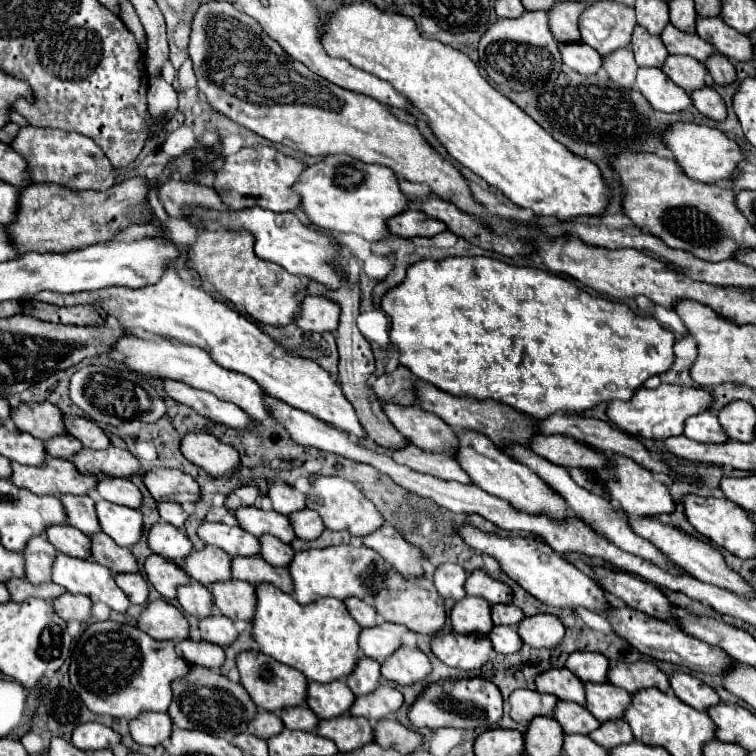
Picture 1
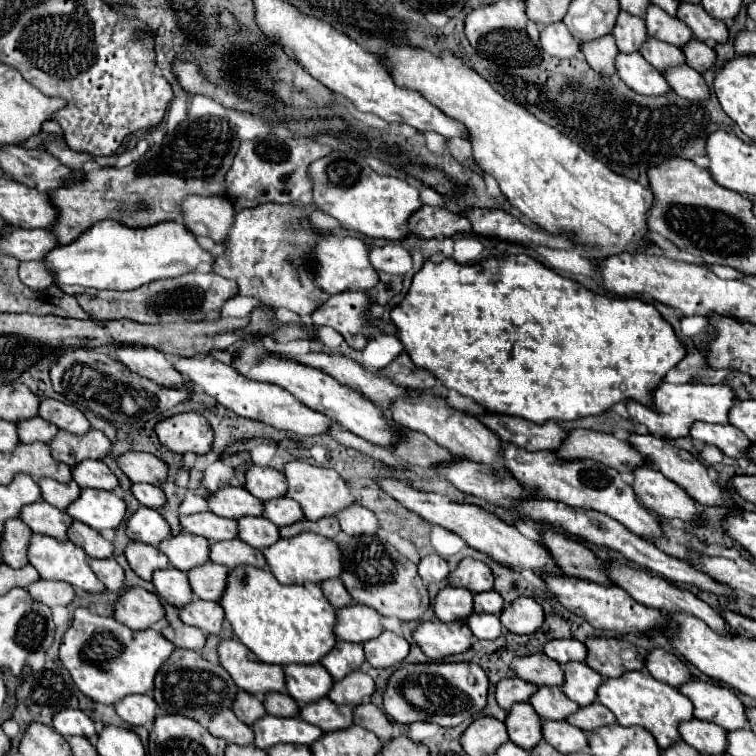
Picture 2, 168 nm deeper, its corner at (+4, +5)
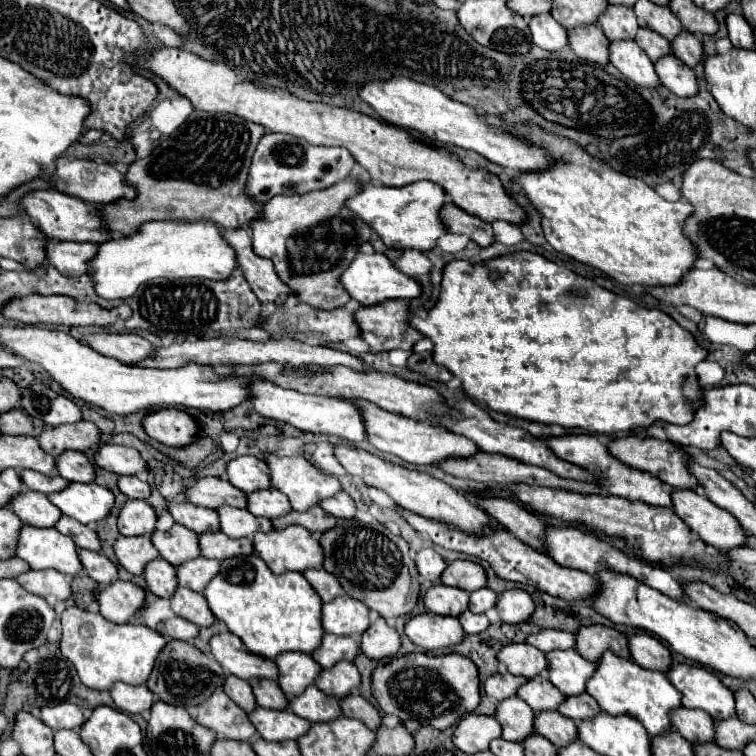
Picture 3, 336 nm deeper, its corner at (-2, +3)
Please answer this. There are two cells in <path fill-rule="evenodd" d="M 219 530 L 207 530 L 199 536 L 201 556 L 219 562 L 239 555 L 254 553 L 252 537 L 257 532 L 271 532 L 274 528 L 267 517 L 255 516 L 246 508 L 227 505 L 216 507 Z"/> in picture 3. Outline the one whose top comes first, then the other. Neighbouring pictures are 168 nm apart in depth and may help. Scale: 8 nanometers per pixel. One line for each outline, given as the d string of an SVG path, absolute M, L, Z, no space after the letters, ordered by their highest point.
M222 505L216 507L215 512L219 518L219 530L234 539L252 538L254 533L267 533L274 528L270 519L252 515L246 508Z
M207 530L199 536L199 549L201 556L219 562L239 555L249 555L254 553L252 538L242 537L234 539L227 537L220 530Z

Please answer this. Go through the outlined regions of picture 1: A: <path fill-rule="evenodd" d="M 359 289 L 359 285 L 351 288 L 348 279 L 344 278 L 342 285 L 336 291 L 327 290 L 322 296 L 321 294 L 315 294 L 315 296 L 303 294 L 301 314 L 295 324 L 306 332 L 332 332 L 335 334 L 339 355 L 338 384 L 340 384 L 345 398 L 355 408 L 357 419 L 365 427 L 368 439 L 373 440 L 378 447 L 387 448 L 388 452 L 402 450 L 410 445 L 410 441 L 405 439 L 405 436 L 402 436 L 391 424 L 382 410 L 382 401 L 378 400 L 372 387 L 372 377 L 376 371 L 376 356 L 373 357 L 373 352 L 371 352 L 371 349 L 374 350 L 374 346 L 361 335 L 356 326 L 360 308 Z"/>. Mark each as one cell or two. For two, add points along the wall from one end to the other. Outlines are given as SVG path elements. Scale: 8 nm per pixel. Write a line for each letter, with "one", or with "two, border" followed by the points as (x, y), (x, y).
A: two, border (324, 294), (339, 306), (339, 321), (335, 333)

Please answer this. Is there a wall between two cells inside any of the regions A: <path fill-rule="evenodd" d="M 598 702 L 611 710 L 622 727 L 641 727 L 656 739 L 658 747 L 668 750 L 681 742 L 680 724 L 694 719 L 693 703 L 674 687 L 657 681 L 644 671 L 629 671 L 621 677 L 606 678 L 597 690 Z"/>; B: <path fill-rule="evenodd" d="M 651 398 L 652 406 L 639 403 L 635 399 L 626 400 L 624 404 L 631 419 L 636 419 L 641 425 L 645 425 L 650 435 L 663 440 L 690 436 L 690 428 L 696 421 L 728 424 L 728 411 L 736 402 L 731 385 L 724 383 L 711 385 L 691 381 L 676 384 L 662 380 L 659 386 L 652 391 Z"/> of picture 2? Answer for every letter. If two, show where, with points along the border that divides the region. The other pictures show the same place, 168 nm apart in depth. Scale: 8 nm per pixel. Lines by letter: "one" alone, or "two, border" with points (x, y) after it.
A: one
B: one

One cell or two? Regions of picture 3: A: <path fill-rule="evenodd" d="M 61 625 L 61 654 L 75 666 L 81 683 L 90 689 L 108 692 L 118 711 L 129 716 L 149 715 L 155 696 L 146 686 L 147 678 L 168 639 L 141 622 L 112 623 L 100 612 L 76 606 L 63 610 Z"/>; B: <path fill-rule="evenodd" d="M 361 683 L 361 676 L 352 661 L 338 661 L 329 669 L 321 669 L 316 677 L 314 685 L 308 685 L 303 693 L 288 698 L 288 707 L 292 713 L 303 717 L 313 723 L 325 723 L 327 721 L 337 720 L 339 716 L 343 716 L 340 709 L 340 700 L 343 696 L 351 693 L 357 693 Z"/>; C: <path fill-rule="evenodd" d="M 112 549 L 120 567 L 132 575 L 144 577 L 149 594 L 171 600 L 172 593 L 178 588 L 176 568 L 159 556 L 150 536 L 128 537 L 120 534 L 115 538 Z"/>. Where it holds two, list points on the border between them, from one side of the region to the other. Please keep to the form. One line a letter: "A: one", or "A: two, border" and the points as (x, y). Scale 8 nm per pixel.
A: two, border (145, 685), (117, 680), (108, 691)
B: two, border (314, 685), (327, 693), (339, 700)
C: two, border (159, 556), (150, 560), (142, 568), (142, 574)

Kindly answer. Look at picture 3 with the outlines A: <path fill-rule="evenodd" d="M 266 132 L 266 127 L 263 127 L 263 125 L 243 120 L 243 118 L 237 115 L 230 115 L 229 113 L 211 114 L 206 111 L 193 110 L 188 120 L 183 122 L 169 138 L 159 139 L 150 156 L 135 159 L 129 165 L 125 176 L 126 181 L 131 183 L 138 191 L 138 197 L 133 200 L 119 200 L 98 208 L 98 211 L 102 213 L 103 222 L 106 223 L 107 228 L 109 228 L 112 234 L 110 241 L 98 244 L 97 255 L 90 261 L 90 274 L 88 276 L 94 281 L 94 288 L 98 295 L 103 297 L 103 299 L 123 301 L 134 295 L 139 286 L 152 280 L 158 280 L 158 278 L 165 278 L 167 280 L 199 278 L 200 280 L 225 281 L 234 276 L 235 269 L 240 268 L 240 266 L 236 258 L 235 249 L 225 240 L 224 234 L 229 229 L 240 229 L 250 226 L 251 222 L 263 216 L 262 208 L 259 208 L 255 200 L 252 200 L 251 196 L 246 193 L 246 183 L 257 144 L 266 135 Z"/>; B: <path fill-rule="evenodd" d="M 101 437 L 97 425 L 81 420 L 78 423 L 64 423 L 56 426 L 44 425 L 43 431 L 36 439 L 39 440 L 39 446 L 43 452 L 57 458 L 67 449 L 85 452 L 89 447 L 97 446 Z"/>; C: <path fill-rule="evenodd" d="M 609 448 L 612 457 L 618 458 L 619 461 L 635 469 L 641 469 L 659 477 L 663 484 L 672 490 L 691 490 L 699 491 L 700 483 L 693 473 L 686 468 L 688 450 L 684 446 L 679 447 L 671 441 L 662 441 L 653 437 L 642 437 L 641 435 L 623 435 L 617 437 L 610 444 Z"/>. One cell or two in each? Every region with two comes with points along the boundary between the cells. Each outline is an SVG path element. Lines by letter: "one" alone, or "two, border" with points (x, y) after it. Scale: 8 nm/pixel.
A: two, border (224, 231), (209, 219), (165, 219), (148, 221), (132, 234), (112, 238)
B: one
C: one

